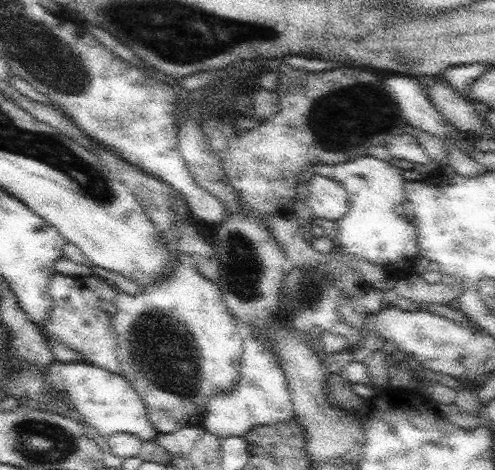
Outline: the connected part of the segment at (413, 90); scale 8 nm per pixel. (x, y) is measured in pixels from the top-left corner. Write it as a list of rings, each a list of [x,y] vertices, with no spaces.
[[[392,76],[392,78],[384,78],[386,80],[385,86],[387,92],[398,103],[401,108],[402,114],[408,122],[408,126],[413,128],[420,128],[428,134],[434,134],[438,138],[450,138],[460,150],[464,150],[466,154],[470,155],[470,150],[474,148],[474,144],[477,140],[476,136],[469,132],[462,132],[456,128],[452,123],[446,120],[446,117],[442,115],[442,111],[436,108],[436,105],[432,103],[431,96],[429,96],[428,88],[425,84],[422,84],[416,77],[410,76]]]

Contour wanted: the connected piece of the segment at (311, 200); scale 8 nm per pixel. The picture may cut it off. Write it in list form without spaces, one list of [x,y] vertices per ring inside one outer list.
[[[316,174],[309,181],[307,189],[304,202],[316,218],[337,221],[350,210],[348,191],[337,180]]]

